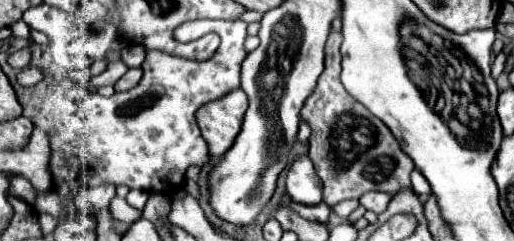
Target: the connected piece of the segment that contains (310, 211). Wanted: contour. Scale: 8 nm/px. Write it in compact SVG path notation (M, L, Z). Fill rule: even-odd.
M285 195L285 203L283 207L289 207L289 209L295 209L295 213L299 213L303 219L307 221L319 221L319 223L327 223L329 221L329 215L331 215L331 209L323 203L319 205L299 205L297 201L291 201L291 197Z

